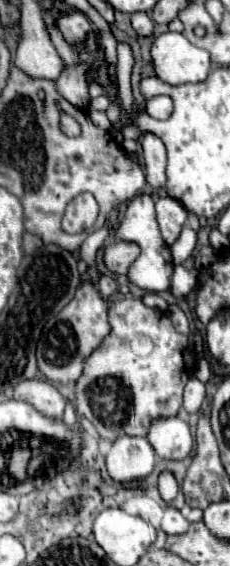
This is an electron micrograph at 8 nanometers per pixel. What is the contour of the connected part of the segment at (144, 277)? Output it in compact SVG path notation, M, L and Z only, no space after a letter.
M139 194L133 200L129 200L125 218L117 230L117 238L127 240L127 242L137 242L141 246L141 258L137 258L133 262L133 266L129 268L129 280L143 290L151 290L151 292L167 290L171 274L173 274L173 262L171 262L169 246L161 238L161 232L159 232L157 220L155 220L155 206L153 206L153 200L149 194Z

